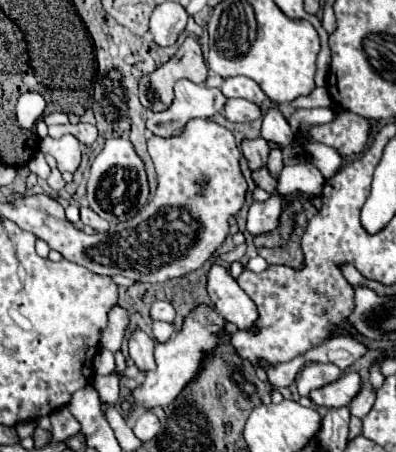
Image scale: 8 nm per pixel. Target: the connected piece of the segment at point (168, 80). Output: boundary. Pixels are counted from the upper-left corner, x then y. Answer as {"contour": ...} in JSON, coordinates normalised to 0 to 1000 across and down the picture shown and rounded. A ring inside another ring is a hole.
{"contour":[[[472,82],[447,117],[351,179],[356,232],[376,246],[417,246],[437,228],[437,188],[452,175],[513,184],[523,175],[523,139],[513,108],[492,82]]]}

